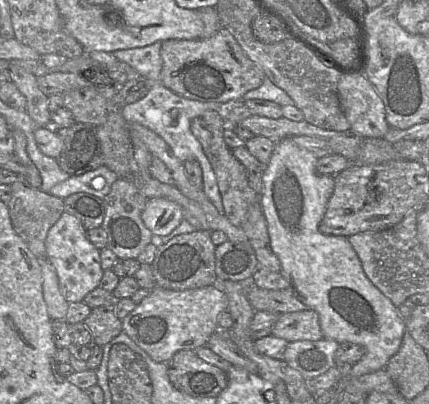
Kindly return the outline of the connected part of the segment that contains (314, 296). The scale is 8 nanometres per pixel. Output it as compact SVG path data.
M286 137L279 141L276 141L271 159L264 170L263 191L260 195L260 204L266 219L271 248L281 262L282 274L289 281L291 288L294 290L301 302L308 306L311 310L314 310L318 313L319 323L324 338L335 340L339 344L358 344L365 348L366 353L364 357L357 363L353 364L350 370L351 377L359 377L365 374L373 373L386 367L389 359L399 350L403 335L406 332L406 324L402 316L399 315L397 307L368 279L363 270L361 261L359 260L356 252L349 243L348 238L341 235L325 235L319 231L319 225L325 215L328 201L334 191L334 176L320 174L317 171L316 167L317 160L318 158L315 154L305 148L298 146L296 143L293 142L291 137Z

